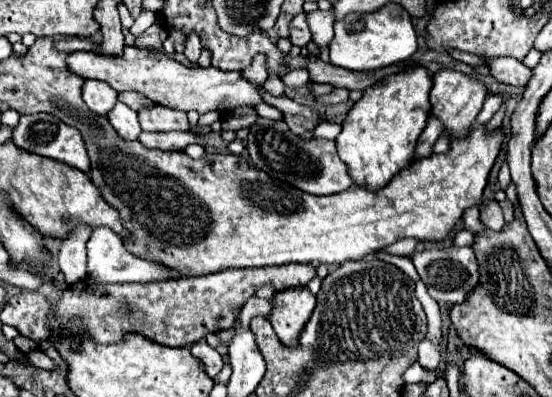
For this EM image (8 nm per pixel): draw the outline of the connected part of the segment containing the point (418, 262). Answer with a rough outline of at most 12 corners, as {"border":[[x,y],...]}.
{"border":[[471,248],[413,252],[429,290],[463,304],[481,284]]}

